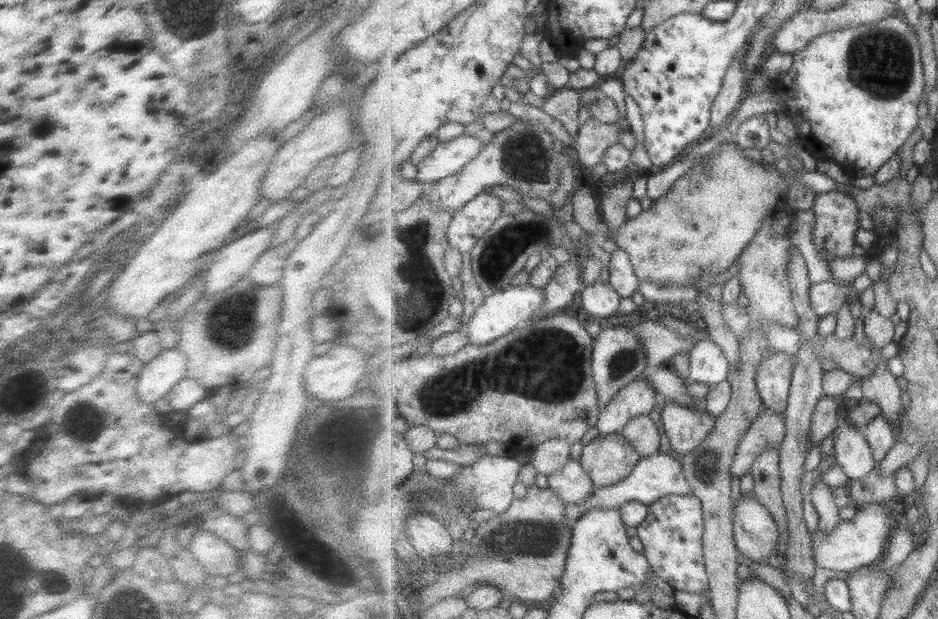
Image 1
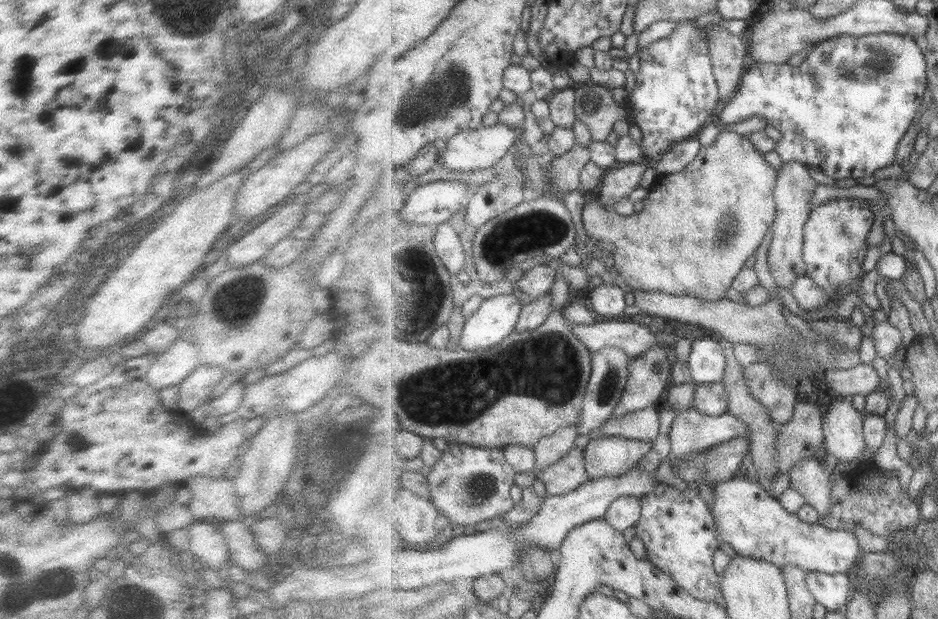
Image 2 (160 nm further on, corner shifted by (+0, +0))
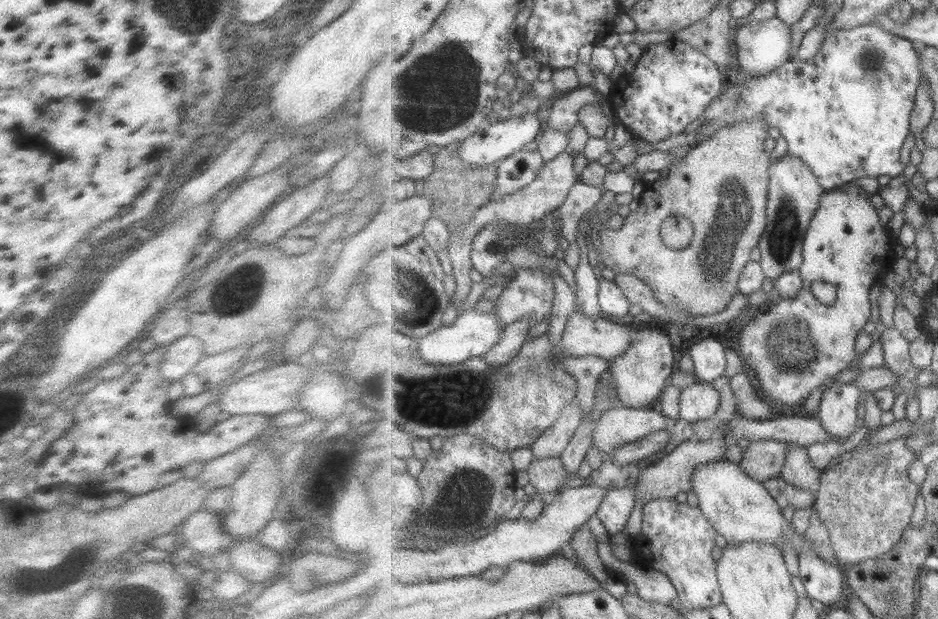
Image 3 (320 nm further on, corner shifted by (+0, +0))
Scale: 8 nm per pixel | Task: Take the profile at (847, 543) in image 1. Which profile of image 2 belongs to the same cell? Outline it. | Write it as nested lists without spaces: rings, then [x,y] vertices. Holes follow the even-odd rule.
[[[735,476],[725,482],[717,483],[714,488],[713,502],[712,512],[714,512],[720,538],[734,549],[736,555],[768,560],[778,565],[779,568],[785,568],[790,564],[807,572],[815,571],[827,574],[849,574],[856,568],[863,555],[855,531],[831,530],[821,524],[811,524],[801,520],[795,513],[783,509],[781,500],[776,499],[761,483],[751,482],[746,476]]]

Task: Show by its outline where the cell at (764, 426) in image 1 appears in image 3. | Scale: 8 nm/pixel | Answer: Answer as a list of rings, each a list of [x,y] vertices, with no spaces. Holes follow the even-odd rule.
[[[716,436],[711,440],[687,441],[681,443],[673,452],[664,456],[658,463],[643,469],[636,482],[636,497],[644,501],[644,505],[658,498],[675,498],[679,492],[692,490],[692,474],[700,465],[708,462],[724,461],[725,438]]]

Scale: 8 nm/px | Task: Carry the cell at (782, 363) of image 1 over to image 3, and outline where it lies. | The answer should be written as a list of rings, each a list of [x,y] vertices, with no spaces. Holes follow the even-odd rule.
[[[748,369],[730,376],[730,383],[737,399],[737,413],[753,421],[776,419],[771,404],[765,400],[765,396],[759,396],[752,376],[753,373]]]

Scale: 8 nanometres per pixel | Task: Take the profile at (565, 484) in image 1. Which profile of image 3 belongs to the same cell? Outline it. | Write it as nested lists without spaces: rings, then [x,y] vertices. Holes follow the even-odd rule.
[[[560,457],[535,459],[526,470],[530,483],[538,493],[558,492],[564,487],[574,484],[570,474],[566,472]]]

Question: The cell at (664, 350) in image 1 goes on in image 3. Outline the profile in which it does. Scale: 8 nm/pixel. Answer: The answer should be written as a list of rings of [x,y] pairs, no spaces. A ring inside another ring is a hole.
[[[573,312],[562,339],[566,356],[598,356],[604,359],[626,355],[635,335],[631,324],[621,325]]]

